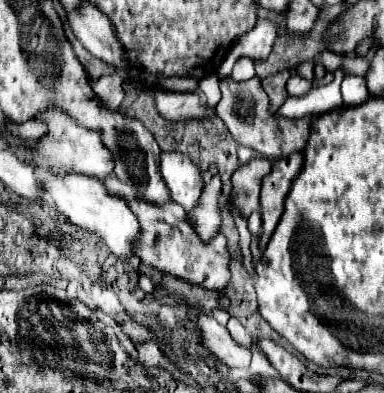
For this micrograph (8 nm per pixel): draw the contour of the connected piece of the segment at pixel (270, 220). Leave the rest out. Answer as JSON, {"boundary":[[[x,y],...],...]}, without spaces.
{"boundary":[[[292,154],[286,156],[284,160],[276,160],[272,164],[272,172],[264,178],[262,182],[262,194],[260,194],[260,204],[262,204],[262,238],[260,238],[260,250],[264,250],[266,242],[270,240],[282,212],[284,212],[284,200],[292,188],[292,182],[300,174],[304,164],[302,154]]]}

